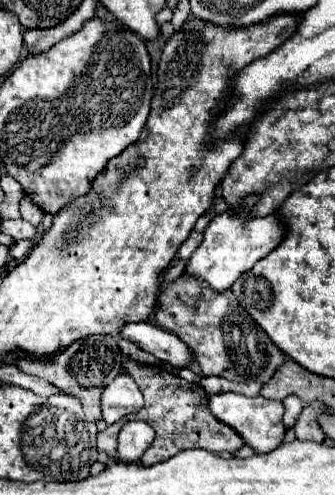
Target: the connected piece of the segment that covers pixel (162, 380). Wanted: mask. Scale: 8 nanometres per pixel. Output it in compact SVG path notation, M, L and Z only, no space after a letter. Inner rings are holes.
M126 360L124 368L132 374L140 392L144 394L144 408L132 416L124 416L116 424L98 432L98 452L106 452L110 458L114 458L116 436L118 436L120 428L130 420L148 422L156 432L152 446L144 452L144 464L148 464L148 466L152 466L156 462L164 462L170 456L174 456L182 450L188 450L188 448L204 448L214 454L220 454L220 452L234 454L236 450L240 450L244 446L244 440L240 438L240 434L234 432L228 424L214 418L214 414L208 410L208 394L200 384L190 384L190 382L182 380L180 376L166 372L164 366L140 366L134 360ZM188 402L196 402L196 404L188 404Z

